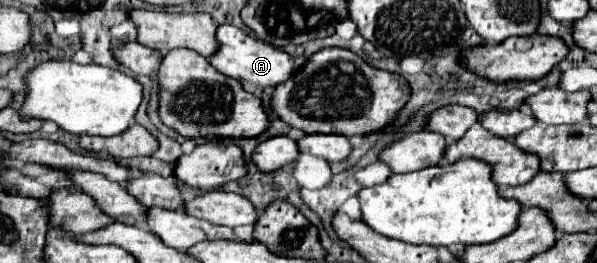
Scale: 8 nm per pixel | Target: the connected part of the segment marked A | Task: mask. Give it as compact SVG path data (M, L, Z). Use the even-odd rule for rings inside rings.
M219 25L217 39L219 39L221 47L209 59L209 63L213 67L217 67L221 73L225 73L227 77L233 77L233 79L241 81L241 85L253 95L261 95L265 87L277 87L281 83L285 83L297 71L297 67L293 63L293 57L289 53L285 53L283 49L275 49L269 43L263 43L259 39L253 39L253 37L245 35L235 25Z

